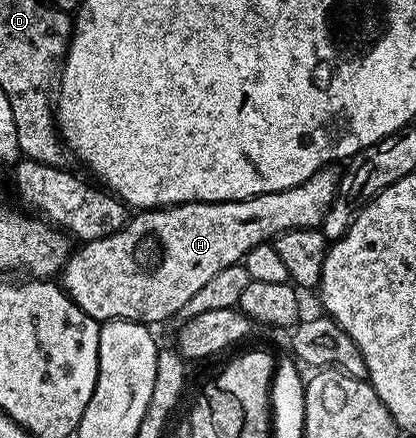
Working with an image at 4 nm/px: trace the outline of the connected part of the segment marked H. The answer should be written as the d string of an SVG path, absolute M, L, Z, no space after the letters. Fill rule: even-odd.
M327 166L321 168L316 174L312 174L312 178L308 178L300 186L292 186L288 190L280 190L279 192L260 194L247 200L225 200L222 204L217 204L216 202L171 204L168 208L148 208L139 211L137 214L131 215L130 223L125 224L120 230L116 230L116 234L112 234L108 238L85 241L80 247L71 251L70 258L66 262L66 267L60 273L61 287L66 289L66 293L76 302L76 306L80 306L80 310L84 310L84 314L88 314L93 320L99 322L108 320L131 320L137 324L155 326L154 324L168 319L169 316L177 317L181 313L182 307L188 302L188 298L192 298L192 294L196 294L196 290L202 289L209 280L216 278L216 274L220 274L220 270L224 270L233 264L243 263L248 254L248 250L273 241L274 237L279 236L281 232L286 232L289 228L321 229L323 218L328 214L328 210L333 206L334 201L339 199L340 189L342 187L342 173L343 169L341 167Z

